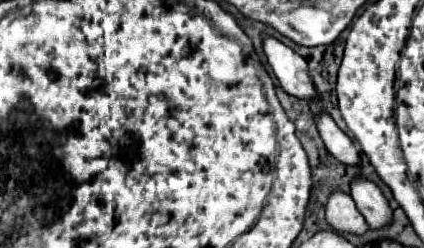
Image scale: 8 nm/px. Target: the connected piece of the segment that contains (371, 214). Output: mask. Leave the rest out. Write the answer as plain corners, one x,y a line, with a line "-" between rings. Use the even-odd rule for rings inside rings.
363,178
353,180
351,196
355,198
359,212
365,216
367,224
373,230
385,228
393,222
393,210
389,206
389,200
383,196
383,192
379,190
377,184
367,182

